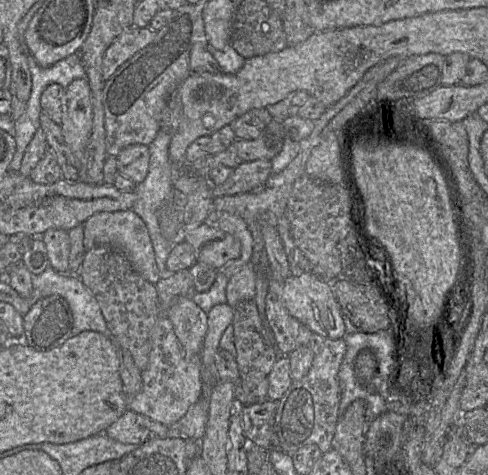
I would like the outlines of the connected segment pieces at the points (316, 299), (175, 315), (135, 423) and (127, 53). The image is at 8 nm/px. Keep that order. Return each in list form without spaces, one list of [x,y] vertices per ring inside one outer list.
[[[267,270],[265,272],[269,276],[268,291],[275,293],[288,313],[311,332],[325,339],[341,339],[346,335],[341,308],[331,289],[333,281],[320,279],[311,272],[304,272],[299,276],[291,275],[284,281],[277,281],[269,275]]]
[[[180,298],[166,312],[166,314],[162,314],[162,315],[166,315],[167,318],[172,323],[175,335],[177,339],[179,340],[180,344],[182,345],[182,347],[184,348],[184,350],[186,351],[186,353],[190,355],[200,355],[200,352],[203,347],[204,338],[208,330],[208,314],[206,314],[198,305],[196,305],[193,299]]]
[[[126,410],[104,434],[123,444],[142,445],[152,436],[145,424],[146,418],[148,417]]]
[[[130,27],[107,48],[102,61],[102,77],[107,81],[133,55],[149,45],[156,37],[155,30]]]

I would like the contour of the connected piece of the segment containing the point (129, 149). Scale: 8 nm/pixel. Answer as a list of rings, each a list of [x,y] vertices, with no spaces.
[[[132,144],[123,148],[117,156],[118,172],[139,184],[147,176],[150,152],[146,145]]]

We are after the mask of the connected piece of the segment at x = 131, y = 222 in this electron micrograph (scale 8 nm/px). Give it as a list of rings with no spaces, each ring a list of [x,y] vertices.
[[[132,210],[99,212],[85,221],[83,226],[86,251],[95,246],[107,245],[122,253],[140,276],[156,286],[160,280],[160,274],[156,265],[152,242],[146,225],[135,212]]]

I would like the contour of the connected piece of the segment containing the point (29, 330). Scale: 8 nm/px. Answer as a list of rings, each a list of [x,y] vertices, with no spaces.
[[[59,295],[39,299],[23,315],[22,341],[39,351],[48,351],[72,337],[73,316],[68,302]]]

